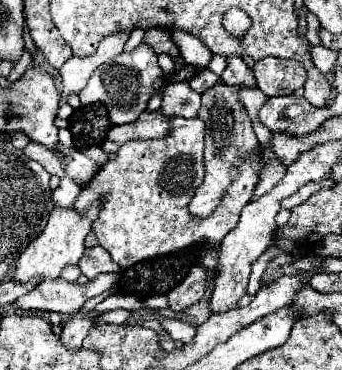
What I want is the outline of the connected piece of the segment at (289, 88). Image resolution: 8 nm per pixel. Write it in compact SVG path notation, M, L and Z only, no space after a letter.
M265 57L255 63L253 75L257 87L267 95L291 95L295 89L303 87L305 83L305 67L299 65L301 61L285 61L279 57Z

